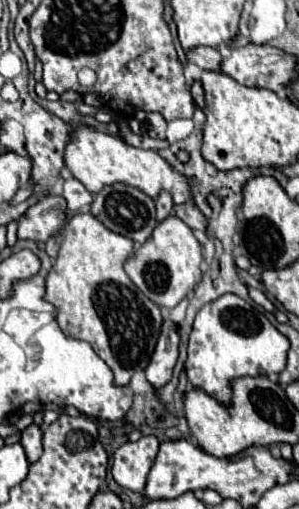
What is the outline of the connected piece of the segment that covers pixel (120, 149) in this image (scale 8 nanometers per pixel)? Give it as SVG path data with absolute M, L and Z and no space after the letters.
M81 125L73 129L73 141L69 139L65 145L65 165L71 171L71 175L75 179L79 179L87 191L91 193L99 193L103 189L103 185L111 185L115 181L121 183L129 183L133 187L139 187L141 191L145 191L149 197L157 197L157 193L161 189L169 191L175 199L175 203L185 203L187 199L191 199L191 191L189 191L189 183L183 175L179 175L175 169L171 169L171 165L167 161L163 161L157 151L145 151L145 149L137 149L127 145L121 137L99 131L95 127L89 125Z

